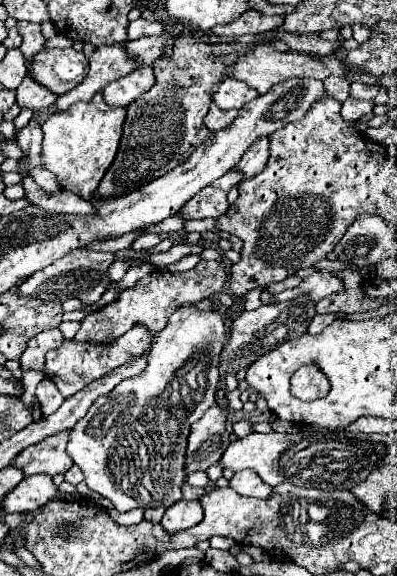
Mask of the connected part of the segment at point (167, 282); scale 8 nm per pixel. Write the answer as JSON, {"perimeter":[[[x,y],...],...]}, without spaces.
{"perimeter":[[[201,260],[189,272],[153,272],[141,280],[137,280],[131,288],[123,290],[119,298],[105,308],[85,316],[81,320],[81,328],[75,334],[77,342],[111,342],[125,334],[135,324],[145,324],[153,334],[165,328],[169,314],[181,304],[197,304],[213,294],[217,294],[227,280],[227,270],[223,262],[205,262]]]}

